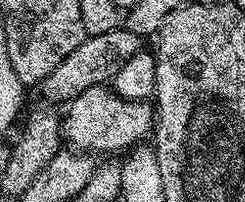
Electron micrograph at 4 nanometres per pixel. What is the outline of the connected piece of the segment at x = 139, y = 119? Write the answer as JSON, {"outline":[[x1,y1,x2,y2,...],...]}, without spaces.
{"outline":[[108,85,87,88,68,103,66,110,69,111,63,114,64,141,78,152,92,152,94,155,113,154,116,150,128,151,148,139,155,125,152,101,127,100]]}

